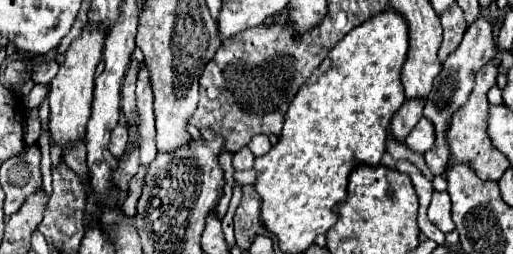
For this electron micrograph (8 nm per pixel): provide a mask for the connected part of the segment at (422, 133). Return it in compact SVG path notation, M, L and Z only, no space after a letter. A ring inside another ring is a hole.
M422 117L418 121L418 125L410 131L410 135L406 137L406 145L412 149L412 151L418 151L418 153L426 153L432 145L434 145L434 125L432 121L428 121L426 117Z

